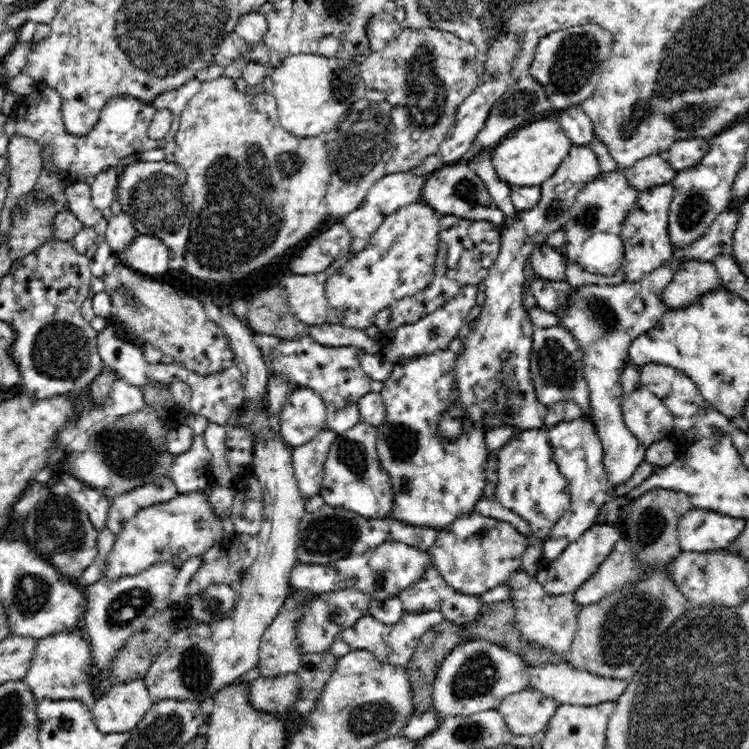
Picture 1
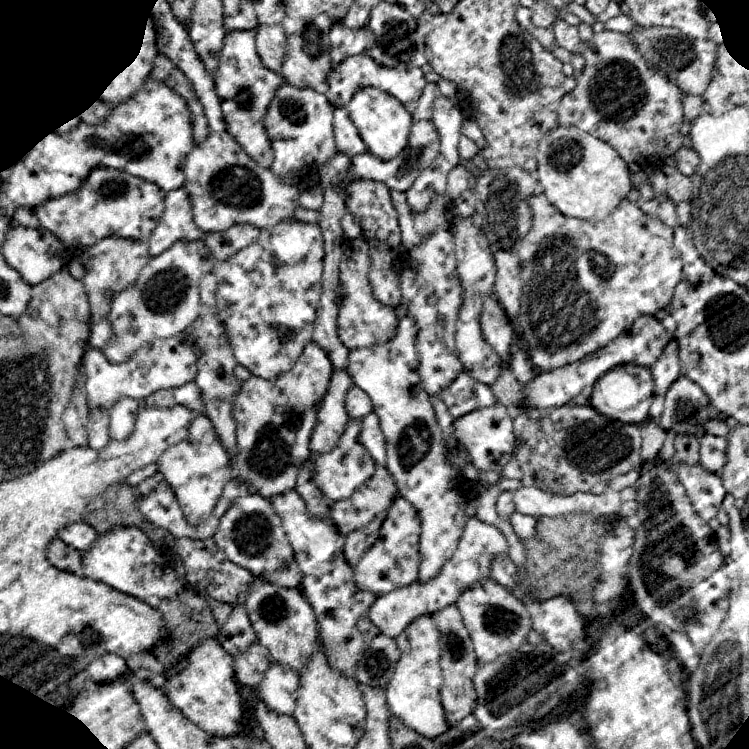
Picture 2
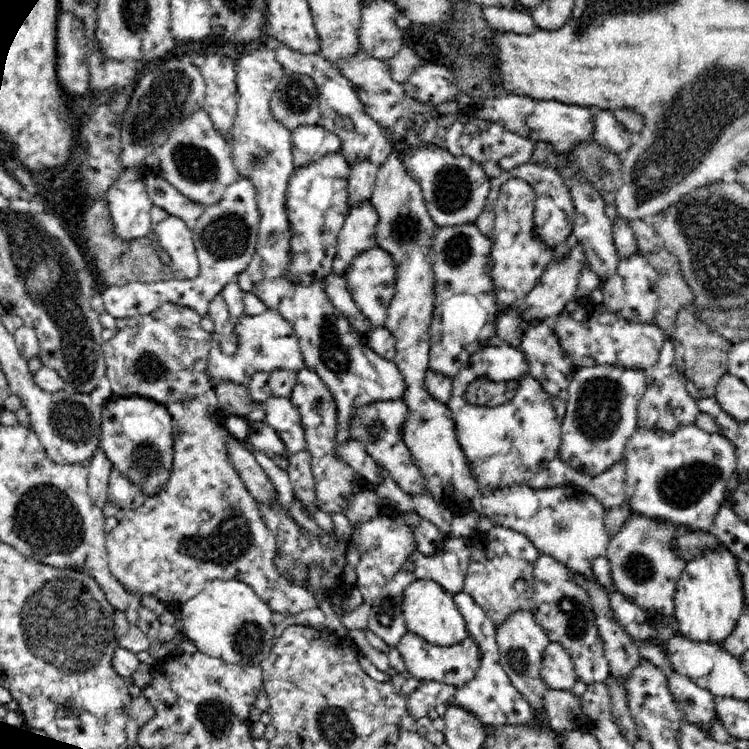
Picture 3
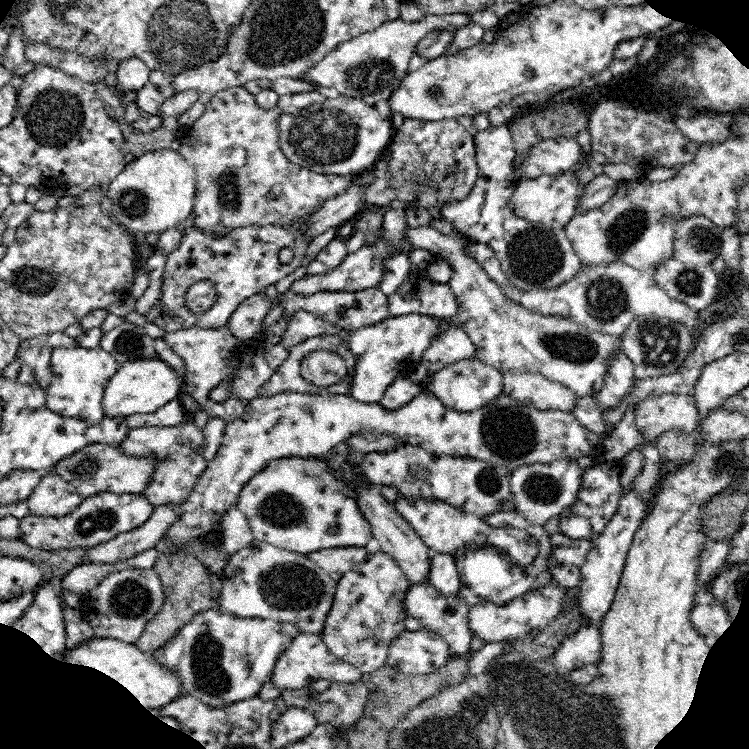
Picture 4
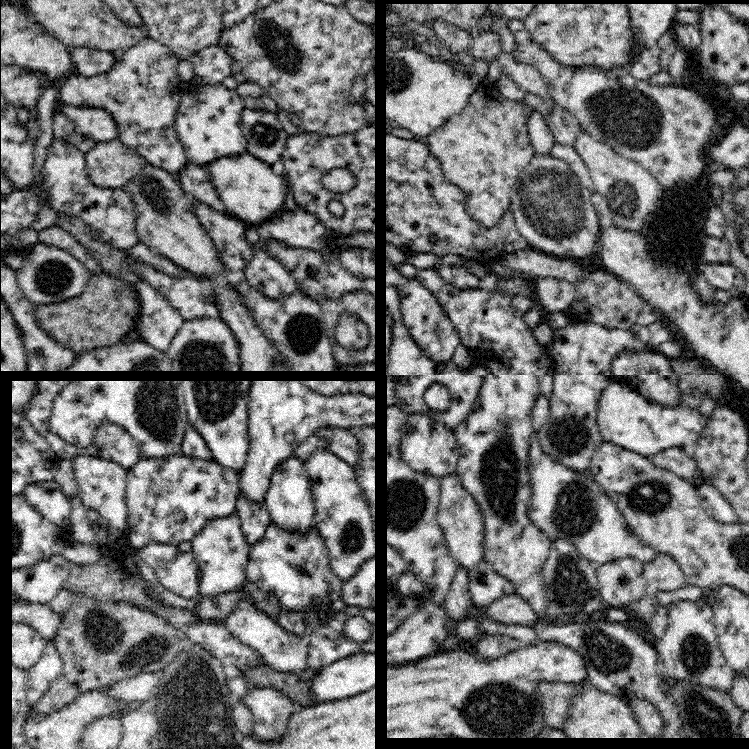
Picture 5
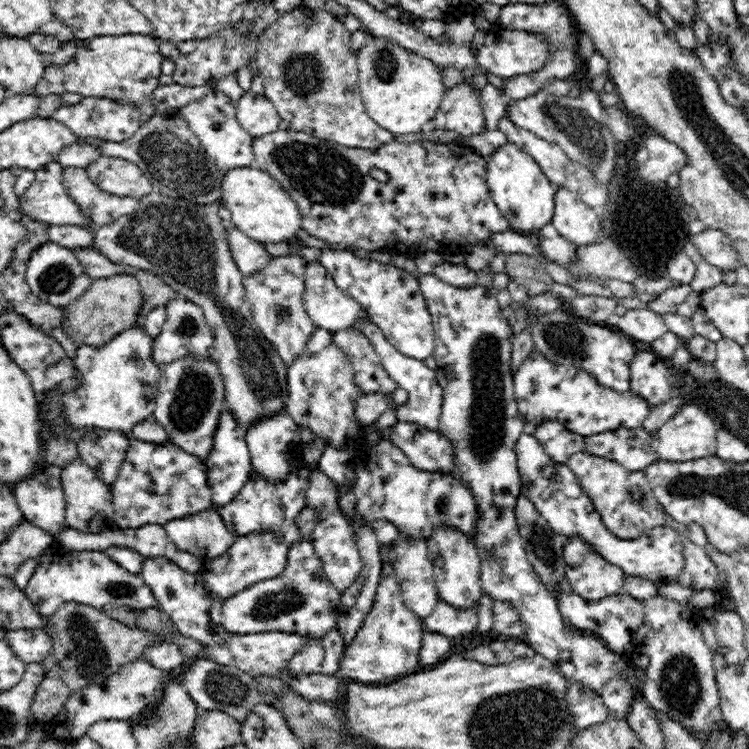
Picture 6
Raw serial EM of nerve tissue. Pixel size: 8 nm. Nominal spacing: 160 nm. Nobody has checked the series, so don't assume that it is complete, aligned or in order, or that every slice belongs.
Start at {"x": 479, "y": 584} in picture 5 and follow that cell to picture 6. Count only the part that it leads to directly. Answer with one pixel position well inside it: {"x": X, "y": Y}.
{"x": 446, "y": 620}

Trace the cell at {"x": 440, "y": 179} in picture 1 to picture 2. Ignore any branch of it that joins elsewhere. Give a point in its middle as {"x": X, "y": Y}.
{"x": 401, "y": 174}

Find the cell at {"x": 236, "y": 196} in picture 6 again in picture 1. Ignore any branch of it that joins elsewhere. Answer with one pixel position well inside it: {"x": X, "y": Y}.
{"x": 528, "y": 156}

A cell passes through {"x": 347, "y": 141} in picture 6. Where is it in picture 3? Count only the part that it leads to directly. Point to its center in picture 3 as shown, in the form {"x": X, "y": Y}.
{"x": 320, "y": 701}

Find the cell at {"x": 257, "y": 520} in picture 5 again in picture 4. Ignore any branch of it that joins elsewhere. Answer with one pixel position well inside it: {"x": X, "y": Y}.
{"x": 443, "y": 573}

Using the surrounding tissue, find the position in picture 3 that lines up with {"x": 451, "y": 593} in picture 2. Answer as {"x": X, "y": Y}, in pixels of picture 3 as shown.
{"x": 244, "y": 183}

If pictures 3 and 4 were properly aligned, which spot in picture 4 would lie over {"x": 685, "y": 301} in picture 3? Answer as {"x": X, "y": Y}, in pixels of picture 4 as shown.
{"x": 391, "y": 693}

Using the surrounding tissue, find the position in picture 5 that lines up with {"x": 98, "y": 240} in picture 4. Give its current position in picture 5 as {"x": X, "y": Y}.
{"x": 342, "y": 65}

